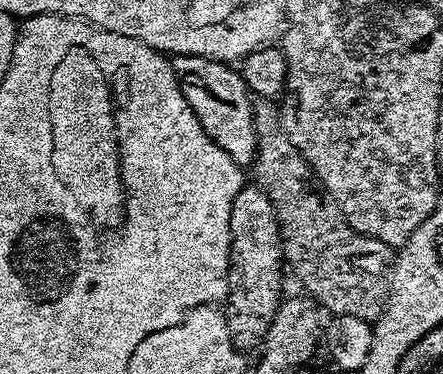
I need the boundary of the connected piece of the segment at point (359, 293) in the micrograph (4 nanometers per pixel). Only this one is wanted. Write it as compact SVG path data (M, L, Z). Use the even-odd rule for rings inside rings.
M256 99L253 102L252 128L256 138L256 158L252 160L250 171L251 174L256 174L255 186L264 190L272 210L276 212L287 270L291 274L292 271L296 274L297 281L305 287L301 288L315 299L329 316L349 315L358 319L371 320L381 310L382 300L386 295L386 272L390 267L390 248L382 241L371 239L355 231L344 220L343 213L337 209L335 203L321 194L314 182L311 167L298 153L298 149L294 149L290 137L286 137L280 120L280 108L275 102L266 99Z

